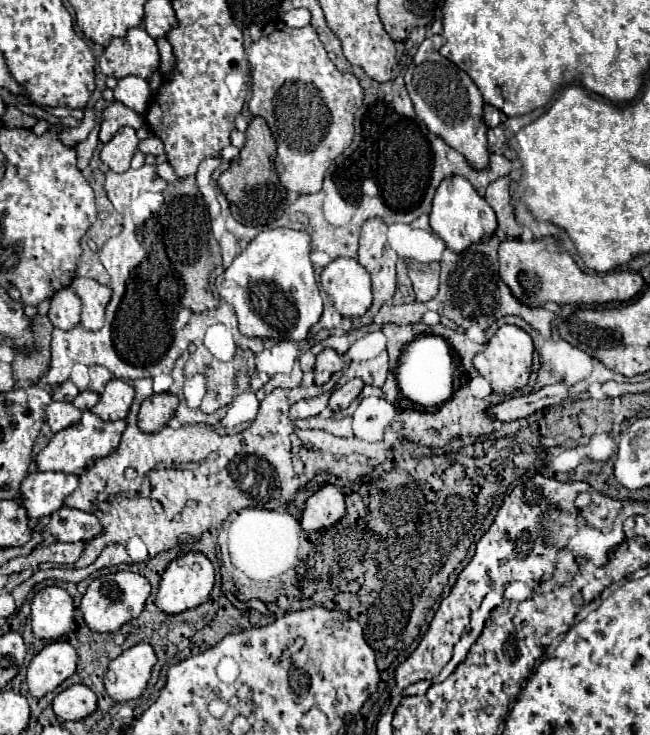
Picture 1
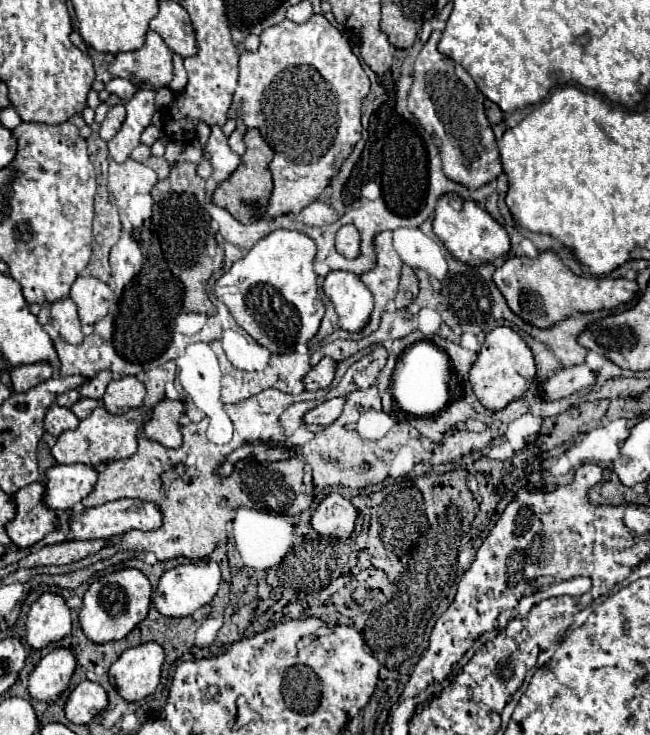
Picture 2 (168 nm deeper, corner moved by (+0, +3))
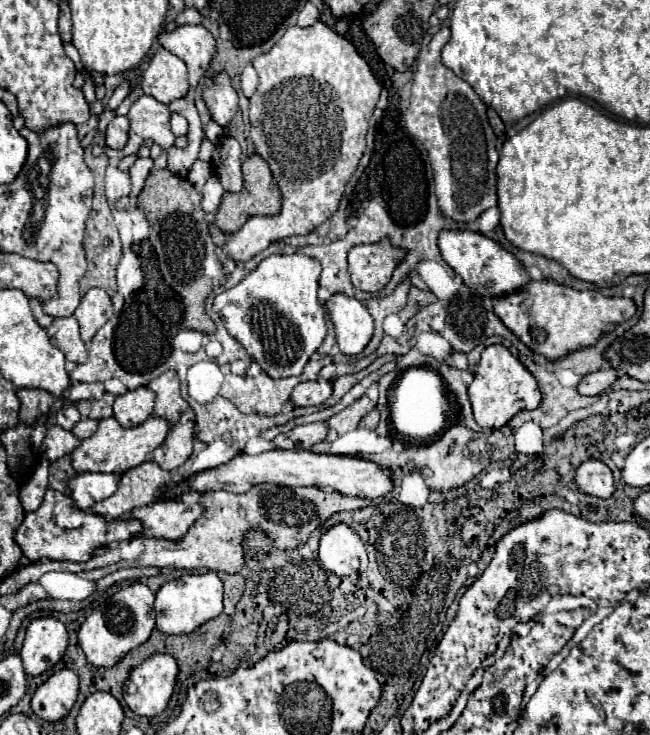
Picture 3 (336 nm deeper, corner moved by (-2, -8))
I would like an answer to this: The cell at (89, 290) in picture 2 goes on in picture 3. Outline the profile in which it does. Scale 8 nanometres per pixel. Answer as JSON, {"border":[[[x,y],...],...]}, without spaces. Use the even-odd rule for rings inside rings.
{"border":[[[90,288],[82,296],[82,302],[76,308],[74,316],[80,324],[82,340],[88,344],[92,336],[98,332],[98,328],[102,328],[112,316],[112,300],[102,288]]]}

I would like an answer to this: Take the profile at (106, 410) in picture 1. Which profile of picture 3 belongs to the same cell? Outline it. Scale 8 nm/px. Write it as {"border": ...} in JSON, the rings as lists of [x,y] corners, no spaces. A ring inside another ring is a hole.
{"border":[[[146,386],[130,390],[118,396],[114,402],[114,418],[124,428],[144,422],[146,418],[152,416],[152,410],[154,410],[154,392]]]}

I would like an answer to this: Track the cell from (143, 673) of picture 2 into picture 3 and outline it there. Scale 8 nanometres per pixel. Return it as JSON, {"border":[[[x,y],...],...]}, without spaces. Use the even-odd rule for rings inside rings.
{"border":[[[150,656],[130,672],[126,686],[134,686],[134,692],[126,692],[124,702],[134,714],[156,716],[168,706],[176,676],[178,664],[172,656]]]}

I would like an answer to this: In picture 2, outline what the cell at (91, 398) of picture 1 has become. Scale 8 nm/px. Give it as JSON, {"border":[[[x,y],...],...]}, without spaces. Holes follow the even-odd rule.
{"border":[[[80,399],[80,401],[76,401],[74,405],[72,405],[72,413],[78,417],[78,419],[84,419],[84,417],[88,417],[90,413],[92,413],[92,409],[94,407],[98,407],[100,405],[100,401],[96,401],[96,399]]]}

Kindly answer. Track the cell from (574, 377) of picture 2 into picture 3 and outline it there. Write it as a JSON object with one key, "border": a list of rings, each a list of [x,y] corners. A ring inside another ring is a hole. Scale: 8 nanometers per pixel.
{"border":[[[608,368],[608,370],[598,370],[598,372],[592,372],[592,374],[584,376],[584,378],[578,382],[576,390],[578,390],[578,394],[582,394],[582,396],[598,396],[598,394],[602,394],[606,388],[610,388],[616,378],[618,378],[618,376],[616,376],[616,370],[612,370],[612,368]]]}

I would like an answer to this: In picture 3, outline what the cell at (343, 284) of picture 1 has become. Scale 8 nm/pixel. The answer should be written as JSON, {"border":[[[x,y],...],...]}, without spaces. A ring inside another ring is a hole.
{"border":[[[332,294],[326,300],[326,308],[334,322],[340,352],[346,356],[360,354],[374,332],[374,320],[368,308],[360,300],[344,294]]]}

